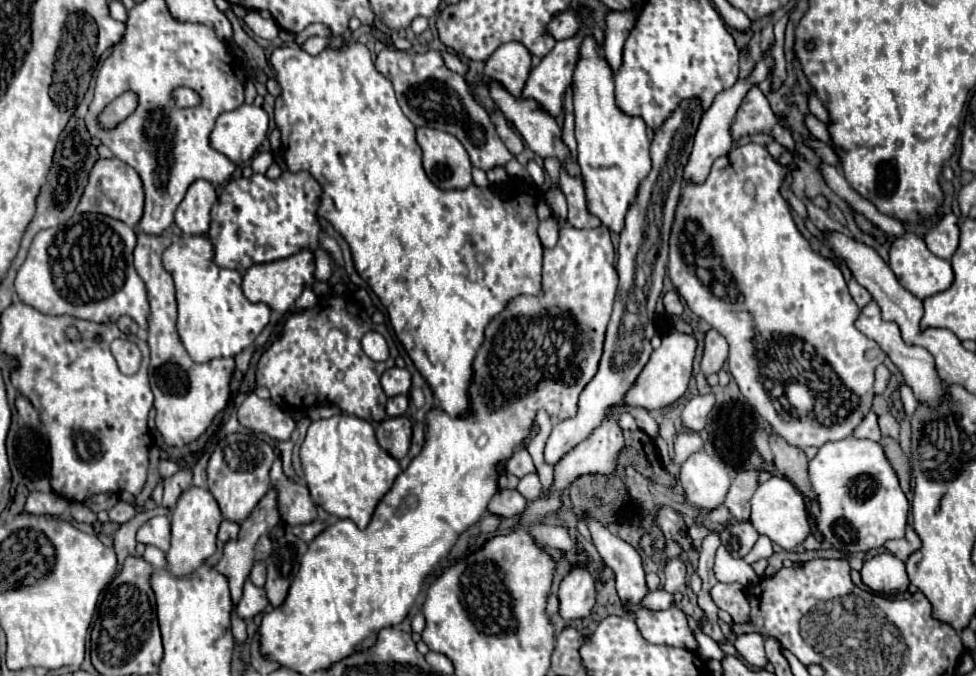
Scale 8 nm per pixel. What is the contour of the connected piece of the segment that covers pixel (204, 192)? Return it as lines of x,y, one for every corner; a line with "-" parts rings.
204,179
194,181
174,215
174,223
186,235
204,235
210,227
210,211
214,201
218,201
218,195
212,183

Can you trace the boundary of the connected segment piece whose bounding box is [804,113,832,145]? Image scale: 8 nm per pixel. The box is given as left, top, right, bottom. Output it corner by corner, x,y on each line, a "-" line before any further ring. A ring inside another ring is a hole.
808,113
808,115
804,117
804,125
806,125
806,129
808,129
816,139
822,139
824,143
832,145
832,143
830,143
830,137
826,135
826,133
828,133
828,131
826,131
826,123
822,123
818,117
814,117
812,113

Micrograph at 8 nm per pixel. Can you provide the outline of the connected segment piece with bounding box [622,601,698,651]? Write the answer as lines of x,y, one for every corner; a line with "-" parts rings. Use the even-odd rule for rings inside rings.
622,601
622,609
632,617
646,641
658,645
664,643
672,647
684,647
690,651
698,649
698,643
692,637
692,631
686,623
686,615
678,607
652,611
644,605

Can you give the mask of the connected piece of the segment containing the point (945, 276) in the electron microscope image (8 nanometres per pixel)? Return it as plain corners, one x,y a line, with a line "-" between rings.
906,233
904,237
898,237
890,245
890,267
900,281
902,287
906,287
910,293
914,293
918,299
926,299
930,295
936,295
940,291
946,291
954,281
952,265
946,259
936,257
928,251
926,243
912,233

